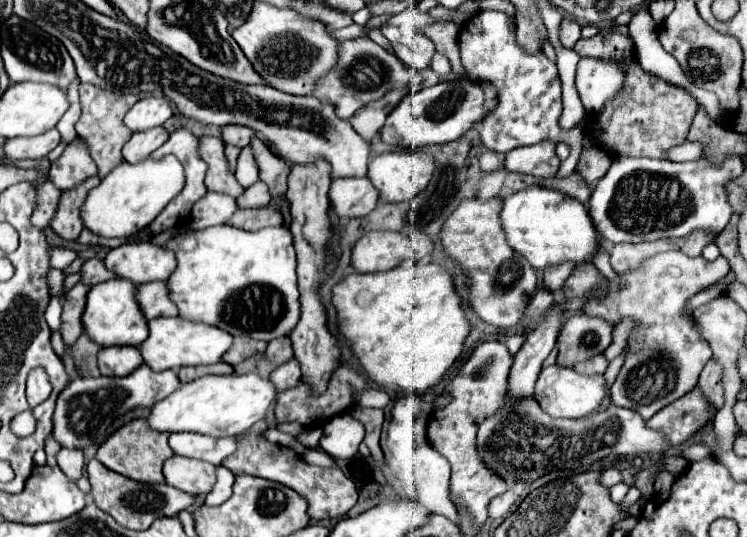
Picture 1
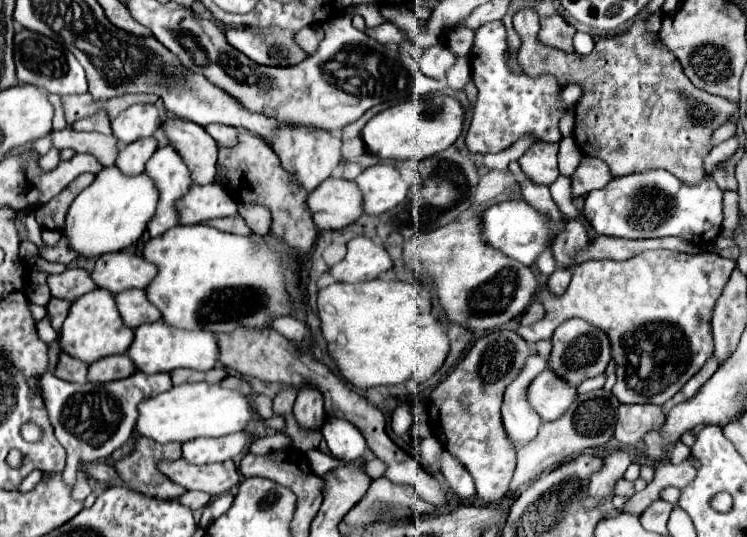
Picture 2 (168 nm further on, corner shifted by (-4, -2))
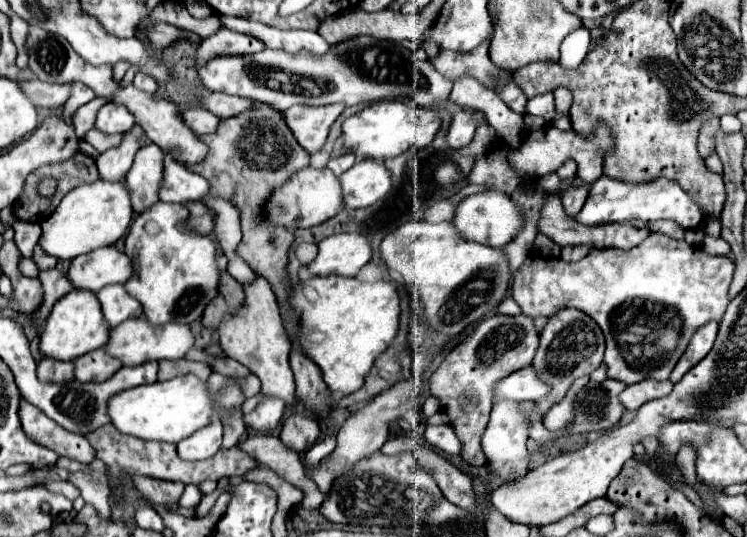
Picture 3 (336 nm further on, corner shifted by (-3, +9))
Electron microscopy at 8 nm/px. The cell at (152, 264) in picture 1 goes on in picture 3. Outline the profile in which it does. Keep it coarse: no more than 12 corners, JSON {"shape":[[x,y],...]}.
{"shape":[[101,247],[75,257],[67,279],[97,293],[127,281],[123,251]]}

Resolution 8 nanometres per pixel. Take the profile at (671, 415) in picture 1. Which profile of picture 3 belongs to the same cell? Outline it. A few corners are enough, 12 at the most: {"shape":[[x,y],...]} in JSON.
{"shape":[[717,321],[695,331],[669,377],[677,383],[711,351]]}

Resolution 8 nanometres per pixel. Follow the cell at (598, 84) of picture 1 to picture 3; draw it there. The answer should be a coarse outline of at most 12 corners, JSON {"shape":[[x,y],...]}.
{"shape":[[553,93],[529,99],[527,115],[541,115],[559,129],[571,127],[569,116],[555,111]]}

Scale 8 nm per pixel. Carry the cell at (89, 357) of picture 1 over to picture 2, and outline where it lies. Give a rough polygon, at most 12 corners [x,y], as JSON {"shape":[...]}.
{"shape":[[60,354],[54,374],[68,382],[86,384],[88,364]]}

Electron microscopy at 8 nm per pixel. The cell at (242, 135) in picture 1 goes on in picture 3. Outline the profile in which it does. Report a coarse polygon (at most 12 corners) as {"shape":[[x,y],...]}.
{"shape":[[189,107],[181,113],[185,125],[197,133],[217,131],[219,117]]}

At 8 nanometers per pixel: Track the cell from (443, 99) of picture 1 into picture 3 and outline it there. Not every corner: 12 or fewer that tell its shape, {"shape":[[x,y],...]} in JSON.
{"shape":[[379,101],[341,123],[343,147],[389,159],[425,149],[441,119]]}

